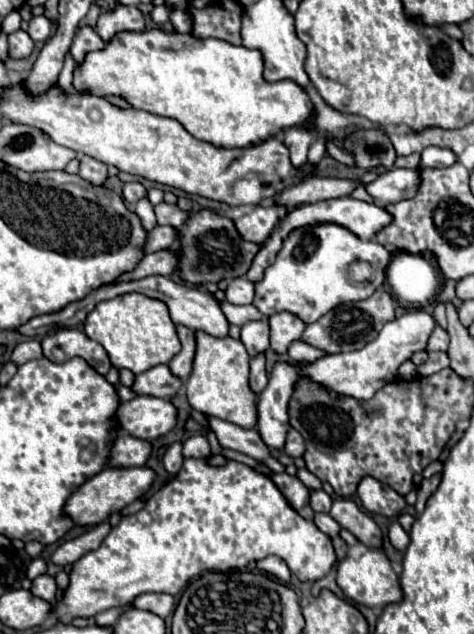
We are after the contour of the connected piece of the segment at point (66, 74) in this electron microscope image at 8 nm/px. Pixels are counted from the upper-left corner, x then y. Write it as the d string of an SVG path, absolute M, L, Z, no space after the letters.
M67 54L65 66L63 66L63 70L59 74L59 80L57 80L59 88L65 90L65 92L71 92L71 88L73 88L73 70L75 70L75 62L73 62L71 54Z

